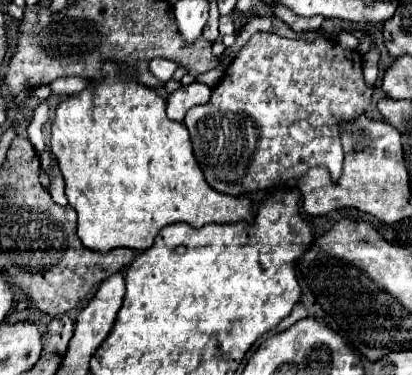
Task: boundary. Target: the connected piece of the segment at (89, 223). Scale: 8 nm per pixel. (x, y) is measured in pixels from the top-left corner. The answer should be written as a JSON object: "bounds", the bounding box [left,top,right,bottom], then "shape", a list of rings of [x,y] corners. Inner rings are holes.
{"bounds":[50,61,252,253],"shape":[[[114,61],[106,63],[102,67],[102,77],[98,81],[92,81],[90,87],[86,87],[84,91],[80,93],[74,93],[70,97],[66,97],[64,101],[58,103],[56,107],[56,115],[54,115],[54,123],[52,123],[52,139],[50,139],[50,149],[52,153],[56,155],[58,159],[58,167],[64,175],[64,181],[66,181],[66,197],[70,201],[70,207],[76,209],[78,213],[78,237],[82,241],[82,245],[86,249],[92,249],[92,251],[100,251],[100,253],[108,253],[112,249],[118,249],[118,247],[126,247],[126,249],[132,249],[132,251],[146,251],[152,247],[156,235],[160,233],[162,227],[170,225],[170,223],[188,223],[192,227],[202,227],[202,225],[208,225],[208,223],[238,223],[242,219],[246,221],[252,221],[252,213],[246,211],[244,201],[240,197],[230,197],[230,195],[222,195],[218,191],[214,191],[210,185],[206,185],[206,179],[204,179],[204,173],[192,153],[192,143],[190,143],[190,135],[188,135],[188,129],[184,123],[174,123],[166,117],[166,101],[164,97],[156,91],[156,89],[150,89],[142,83],[138,83],[136,79],[136,73],[134,69],[122,69],[120,65],[114,65]]]}

